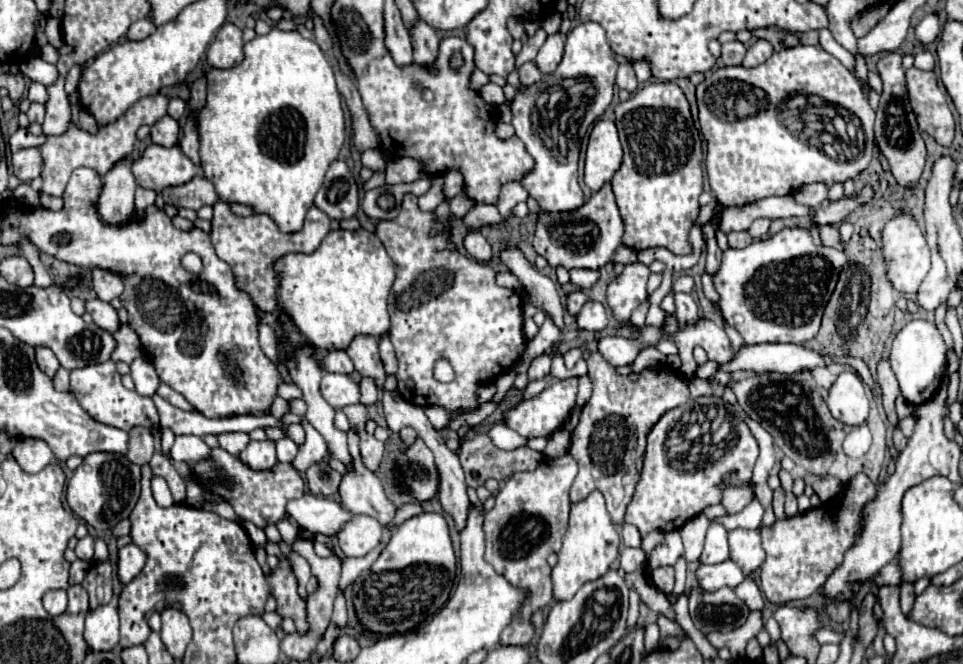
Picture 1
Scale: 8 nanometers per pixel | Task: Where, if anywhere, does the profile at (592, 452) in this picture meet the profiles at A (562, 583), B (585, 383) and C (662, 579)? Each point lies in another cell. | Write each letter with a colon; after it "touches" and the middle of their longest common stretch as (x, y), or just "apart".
A: touches (604, 504)
B: touches (591, 390)
C: apart

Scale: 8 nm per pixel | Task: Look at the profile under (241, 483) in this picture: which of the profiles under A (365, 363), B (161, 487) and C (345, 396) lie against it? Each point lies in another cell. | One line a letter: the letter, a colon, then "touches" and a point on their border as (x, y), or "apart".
A: apart
B: apart
C: apart

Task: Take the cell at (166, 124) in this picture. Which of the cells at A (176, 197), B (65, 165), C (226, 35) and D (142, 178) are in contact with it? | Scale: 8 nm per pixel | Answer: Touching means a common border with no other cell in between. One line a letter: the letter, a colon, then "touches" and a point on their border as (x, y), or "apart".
A: apart
B: touches (158, 119)
C: apart
D: touches (163, 145)

